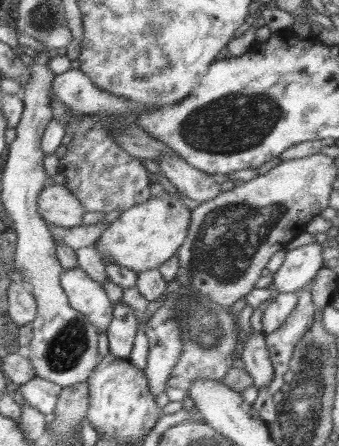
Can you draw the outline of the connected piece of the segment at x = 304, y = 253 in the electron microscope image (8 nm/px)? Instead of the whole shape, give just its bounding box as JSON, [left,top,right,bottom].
[272,242,323,293]

